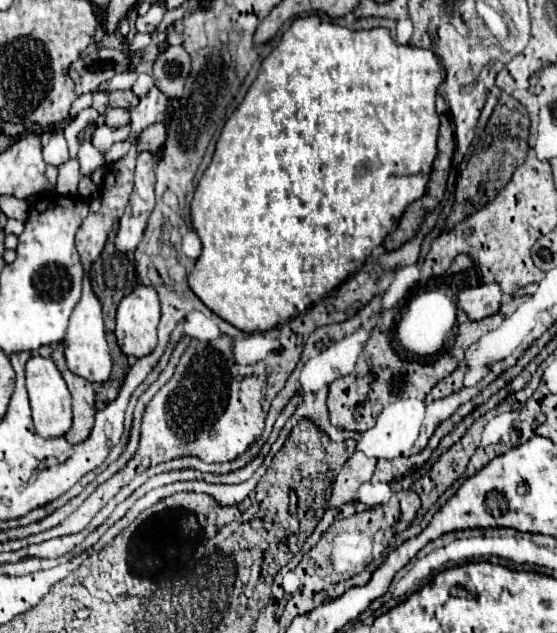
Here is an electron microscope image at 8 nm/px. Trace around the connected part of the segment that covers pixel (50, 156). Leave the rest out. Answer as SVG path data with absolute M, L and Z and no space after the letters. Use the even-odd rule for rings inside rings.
M53 133L47 145L43 147L43 159L49 165L58 166L69 159L67 142L62 133Z

